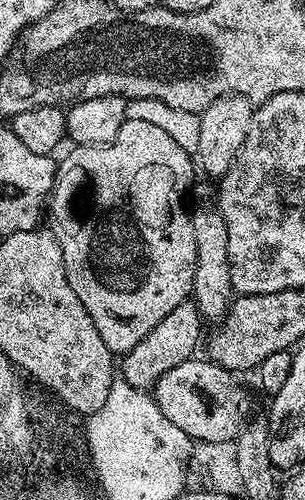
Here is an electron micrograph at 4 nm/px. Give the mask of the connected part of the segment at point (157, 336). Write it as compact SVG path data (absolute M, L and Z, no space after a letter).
M194 301L177 304L177 308L173 308L173 312L169 312L169 316L165 316L165 320L161 320L161 324L157 324L157 328L153 328L153 332L149 332L145 340L141 340L141 344L122 355L121 378L138 390L150 391L157 379L169 372L169 368L175 368L177 364L196 357L198 350L195 349L198 346L200 349L201 339L204 337L203 326L205 327L205 319Z

